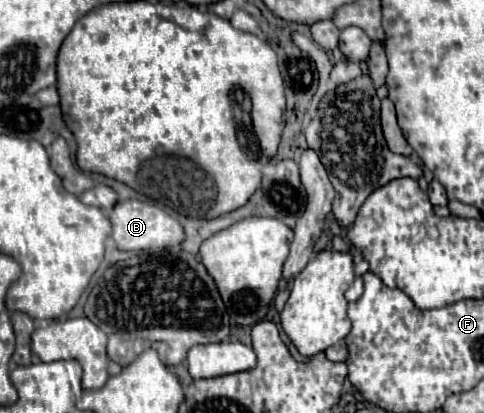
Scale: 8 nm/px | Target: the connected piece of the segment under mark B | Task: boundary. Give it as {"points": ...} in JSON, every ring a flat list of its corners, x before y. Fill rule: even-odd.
{"points":[[126,199,118,201,112,209,112,239,120,251,144,251,144,249,166,249,178,245,184,239,184,231,176,219,164,213,160,207,138,201]]}

